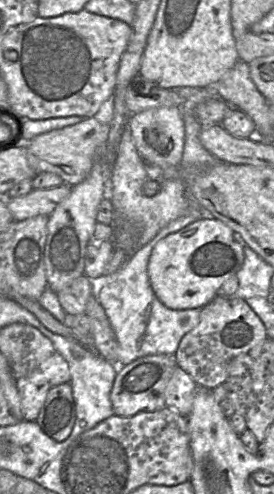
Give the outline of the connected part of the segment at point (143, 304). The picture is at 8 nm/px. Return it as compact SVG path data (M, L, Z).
M188 191L187 197L190 204L187 214L168 223L152 240L136 250L124 266L110 276L102 276L100 283L96 285L97 300L118 342L117 362L120 365L125 366L148 355L174 354L181 339L199 323L201 308L173 310L166 307L154 293L148 276L148 263L155 245L168 235L204 217L205 212Z

